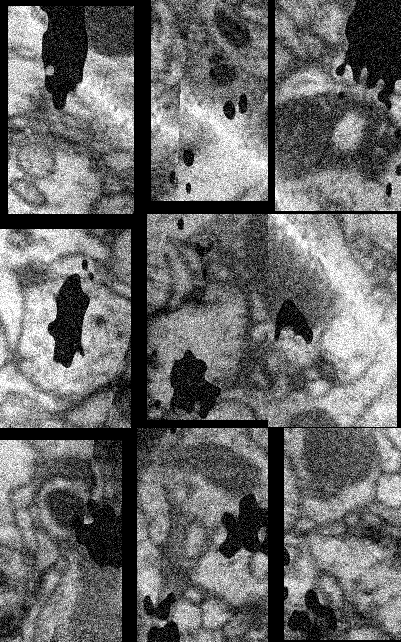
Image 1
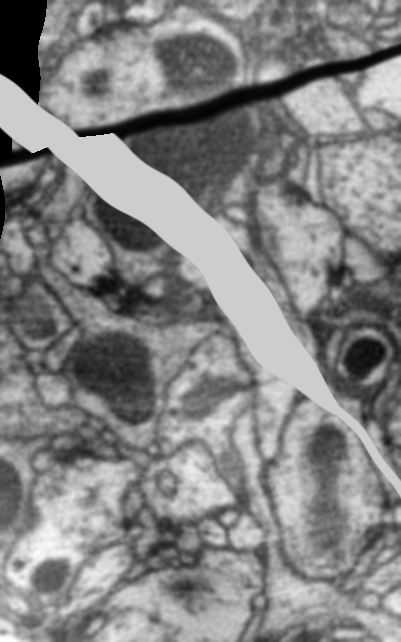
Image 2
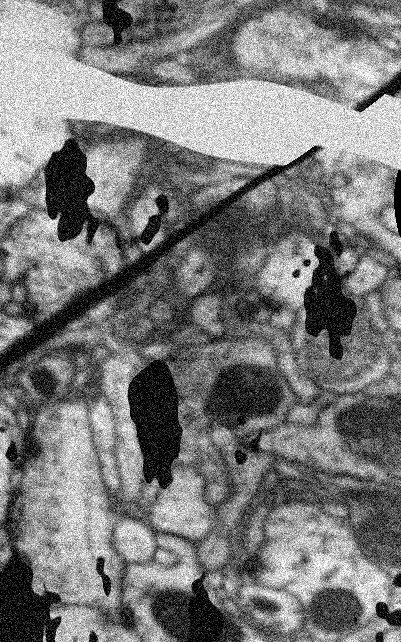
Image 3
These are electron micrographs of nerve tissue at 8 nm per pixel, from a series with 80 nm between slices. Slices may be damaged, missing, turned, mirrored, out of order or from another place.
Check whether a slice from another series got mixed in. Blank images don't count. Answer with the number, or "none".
none

